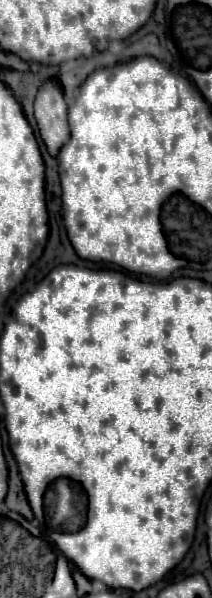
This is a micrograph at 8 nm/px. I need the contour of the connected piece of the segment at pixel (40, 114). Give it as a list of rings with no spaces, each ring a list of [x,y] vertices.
[[[48,81],[44,87],[40,87],[34,103],[34,117],[48,153],[56,157],[60,147],[70,137],[70,129],[66,123],[66,103],[62,89],[54,81]]]

